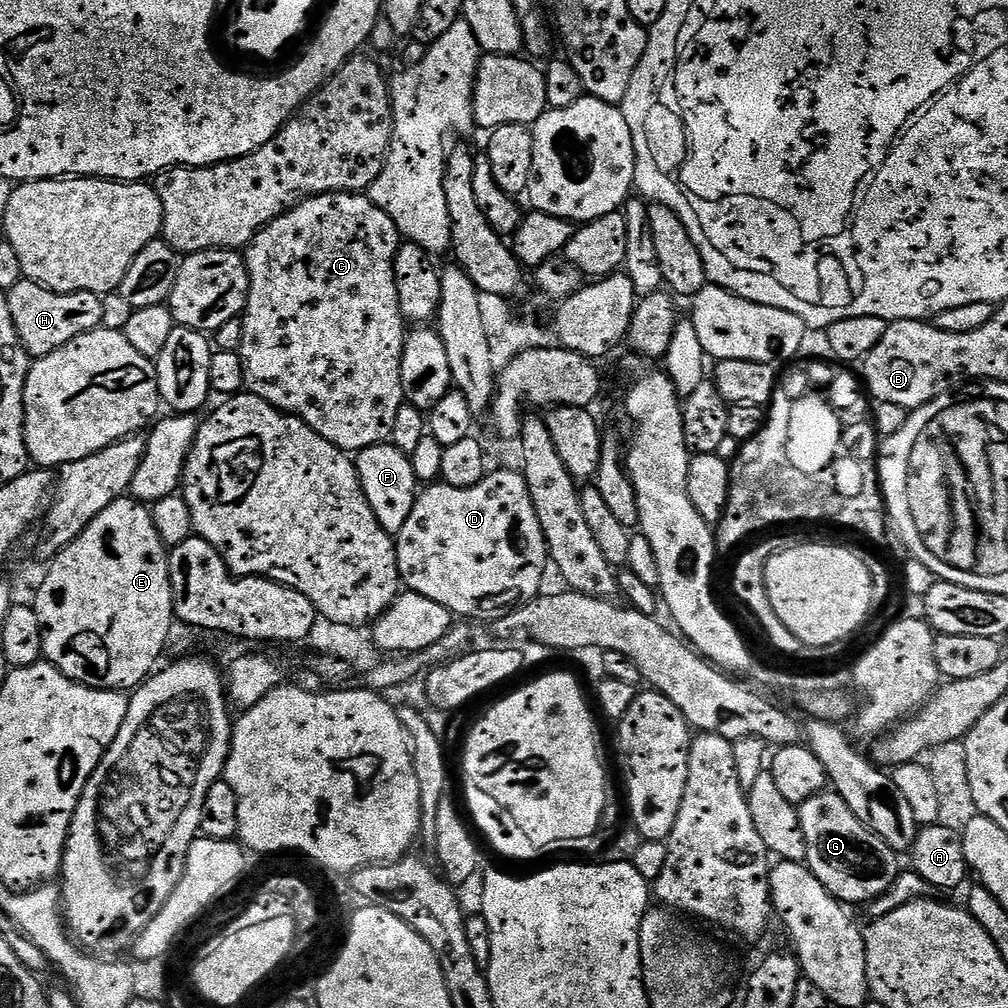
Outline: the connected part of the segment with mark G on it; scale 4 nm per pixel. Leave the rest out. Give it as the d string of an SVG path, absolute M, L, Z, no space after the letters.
M836 791L819 792L814 798L798 805L798 811L802 834L806 838L808 869L812 871L814 878L818 878L818 882L822 882L822 886L826 886L826 890L834 899L845 906L868 904L871 900L876 900L879 896L884 896L887 892L891 893L895 889L896 880L902 871L901 857L886 841L878 838L878 834L874 834L866 824L862 823L858 814L854 814L854 810L846 806L846 802Z

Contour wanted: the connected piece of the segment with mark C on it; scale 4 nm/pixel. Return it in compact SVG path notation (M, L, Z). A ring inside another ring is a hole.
M323 192L320 196L312 196L309 200L295 204L293 208L271 220L263 230L256 233L256 237L243 253L244 264L248 267L248 301L244 303L244 325L240 328L238 351L244 363L247 391L270 402L281 412L297 416L299 420L306 422L306 426L310 426L310 430L322 434L326 442L349 454L358 454L364 448L385 443L394 430L394 418L397 417L398 410L406 403L400 377L406 321L398 306L398 286L394 278L396 251L401 243L402 237L394 222L367 195L355 192Z

